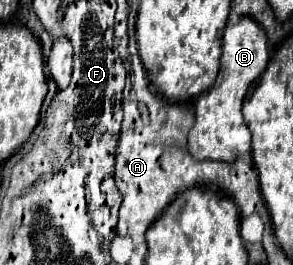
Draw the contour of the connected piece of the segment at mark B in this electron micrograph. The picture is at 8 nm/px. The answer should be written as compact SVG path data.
M242 16L236 24L228 22L222 36L222 56L220 72L210 90L200 94L194 100L196 124L188 134L188 152L196 160L218 160L234 162L240 154L250 152L250 130L242 118L242 98L248 92L250 84L260 78L270 58L268 38L264 28L252 20L252 16Z

